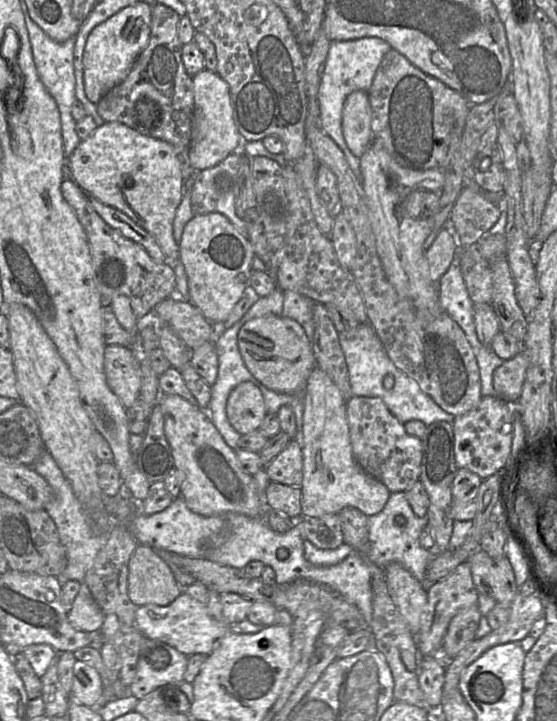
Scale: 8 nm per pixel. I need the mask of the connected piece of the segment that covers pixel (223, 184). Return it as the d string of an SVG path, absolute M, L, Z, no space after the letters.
M243 150L233 152L218 165L195 172L190 198L194 215L220 213L233 224L242 236L247 238L246 225L235 212L241 155L243 155Z

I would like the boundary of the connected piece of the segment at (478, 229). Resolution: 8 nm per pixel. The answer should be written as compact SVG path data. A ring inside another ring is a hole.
M464 186L450 213L455 237L461 247L475 245L487 235L501 214L501 208L478 190Z

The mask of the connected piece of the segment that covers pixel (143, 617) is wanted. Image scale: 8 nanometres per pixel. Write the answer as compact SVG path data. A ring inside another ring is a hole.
M186 593L179 595L166 606L144 605L136 609L134 627L146 638L164 642L182 654L210 655L231 630L225 620L216 620L208 614L207 605L203 605Z

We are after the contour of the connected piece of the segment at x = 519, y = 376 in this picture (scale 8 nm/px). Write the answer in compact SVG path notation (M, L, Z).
M522 348L516 356L505 360L494 371L493 387L497 397L509 403L516 403L518 401L529 364L529 352Z

